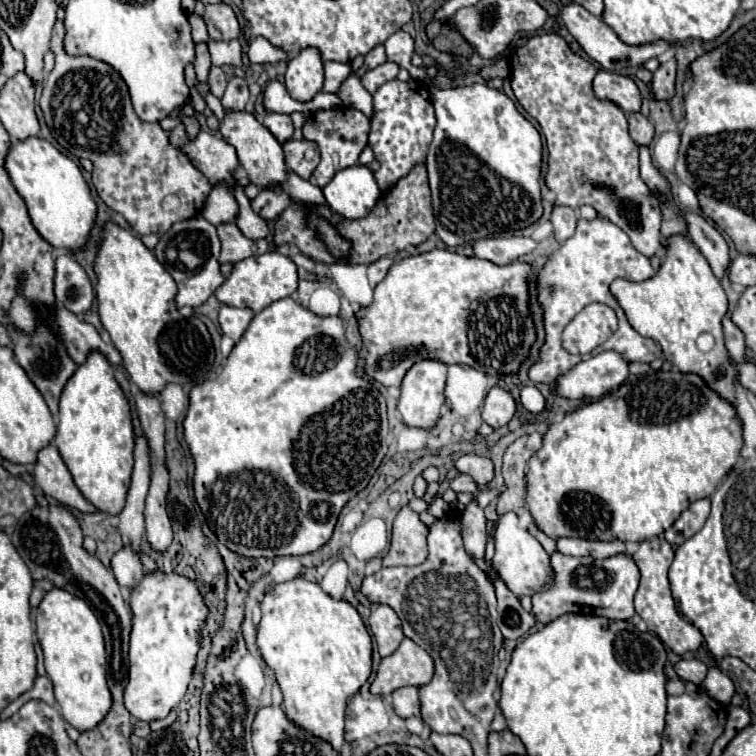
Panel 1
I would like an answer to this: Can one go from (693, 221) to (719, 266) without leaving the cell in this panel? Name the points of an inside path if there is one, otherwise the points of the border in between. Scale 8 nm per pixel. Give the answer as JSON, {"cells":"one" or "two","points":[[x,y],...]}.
{"cells":"one","points":[[704,243]]}

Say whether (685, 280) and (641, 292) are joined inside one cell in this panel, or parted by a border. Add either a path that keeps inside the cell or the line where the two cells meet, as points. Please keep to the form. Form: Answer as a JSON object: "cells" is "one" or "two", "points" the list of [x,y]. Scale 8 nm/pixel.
{"cells":"one","points":[[663,286]]}

